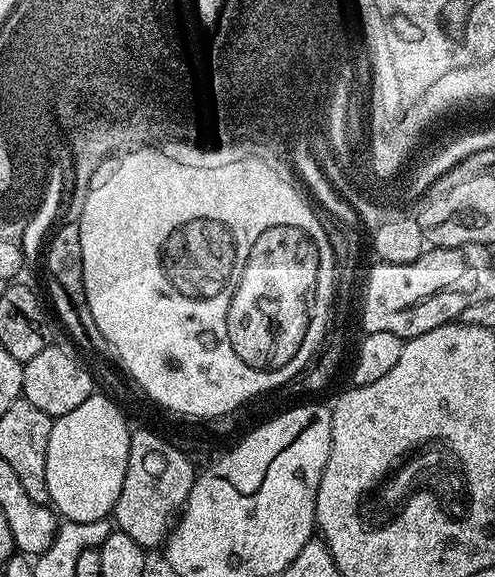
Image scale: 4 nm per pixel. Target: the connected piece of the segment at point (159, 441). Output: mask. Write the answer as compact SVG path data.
M134 430L129 437L127 473L119 501L113 506L116 530L127 533L139 546L160 548L169 538L193 488L195 468L191 460L156 431Z

